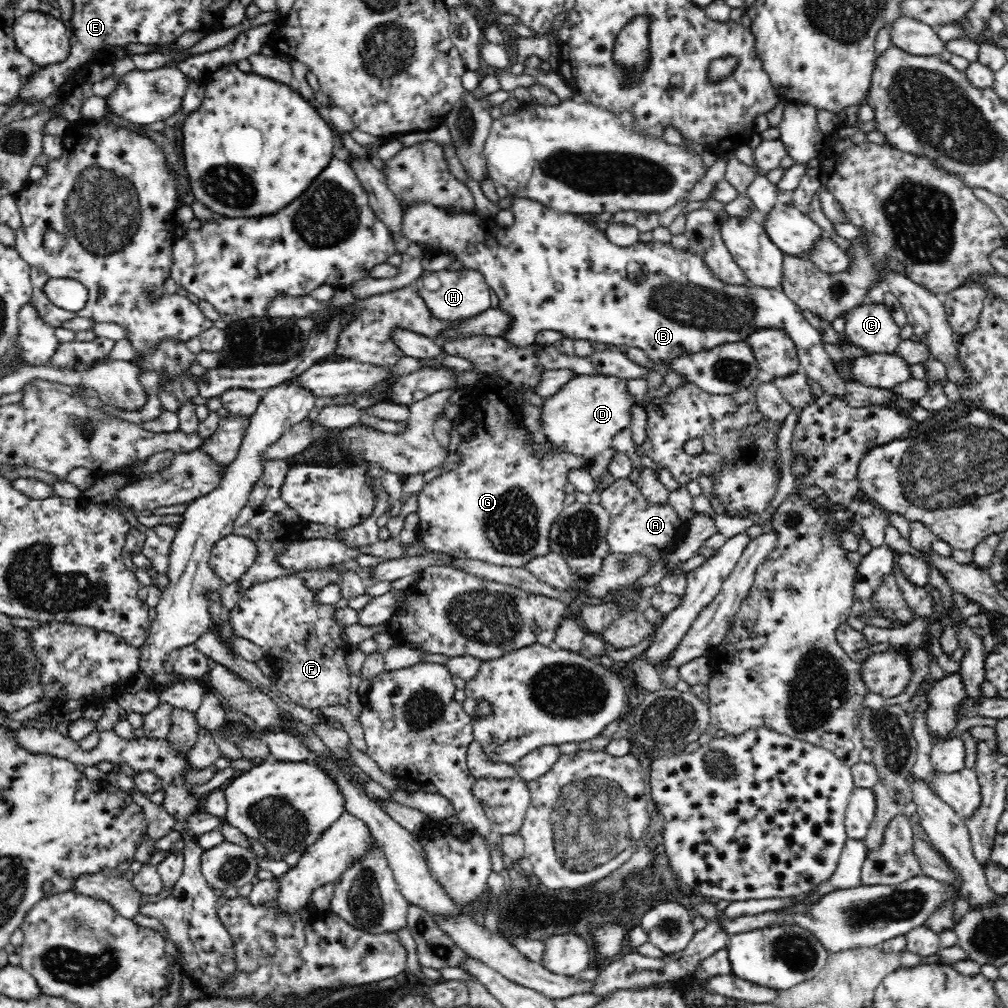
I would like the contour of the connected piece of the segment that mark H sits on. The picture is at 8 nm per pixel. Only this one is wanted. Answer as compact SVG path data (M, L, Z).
M470 268L444 269L436 272L425 271L424 274L413 282L416 293L422 297L426 307L430 309L432 317L446 322L461 321L488 310L490 308L489 284L485 281L485 276L477 270Z

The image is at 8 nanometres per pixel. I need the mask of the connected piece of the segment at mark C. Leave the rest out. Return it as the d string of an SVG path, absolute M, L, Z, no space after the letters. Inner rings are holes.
M871 299L858 304L856 308L852 308L850 312L846 312L846 335L851 340L851 344L860 346L868 350L868 352L892 354L902 342L902 327L896 320L892 318L888 307L883 302L874 302Z

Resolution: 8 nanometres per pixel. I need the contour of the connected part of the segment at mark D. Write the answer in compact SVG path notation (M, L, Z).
M577 375L539 406L545 442L586 460L612 448L614 434L630 426L630 406L634 400L628 396L625 379L610 375Z

